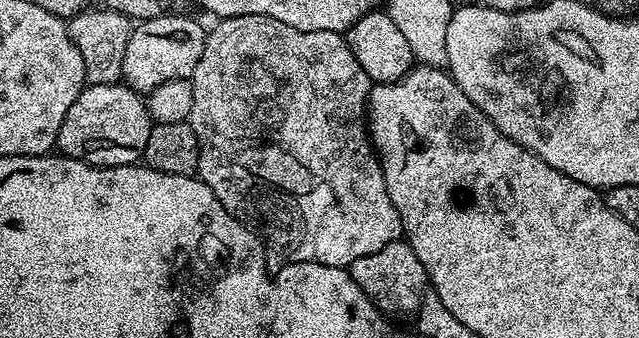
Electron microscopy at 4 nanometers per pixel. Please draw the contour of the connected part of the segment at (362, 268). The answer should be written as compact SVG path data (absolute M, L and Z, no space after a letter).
M392 241L390 245L383 247L383 251L375 251L375 255L363 255L363 259L355 259L355 263L351 263L347 268L355 283L359 283L367 299L375 303L380 313L390 319L416 318L419 303L427 291L427 278L423 263L419 263L419 255L411 251L408 241Z

